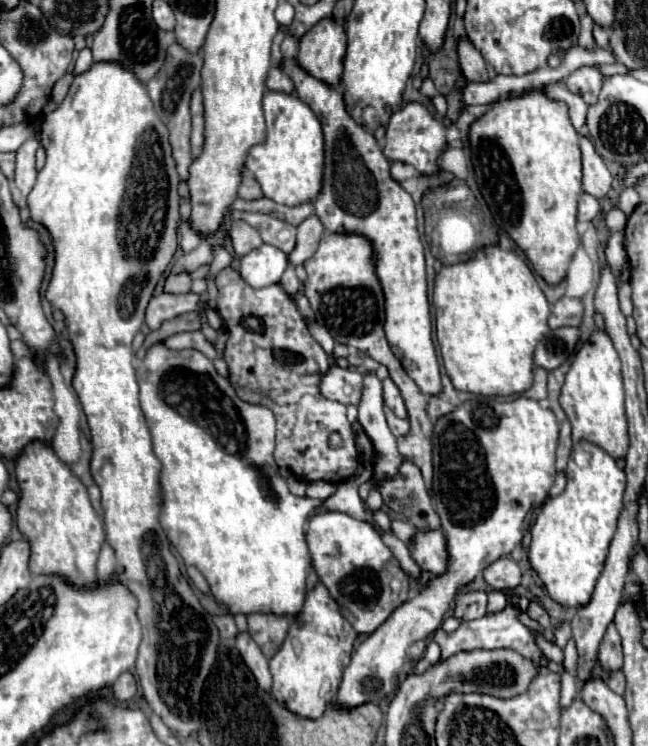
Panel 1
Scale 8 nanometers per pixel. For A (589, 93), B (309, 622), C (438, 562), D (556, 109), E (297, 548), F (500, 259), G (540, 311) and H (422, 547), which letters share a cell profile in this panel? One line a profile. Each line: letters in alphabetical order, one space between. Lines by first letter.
A
B
C H
D
E
F G

